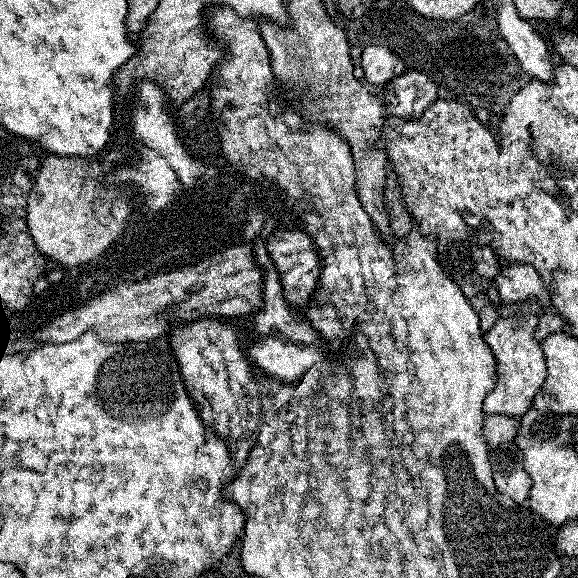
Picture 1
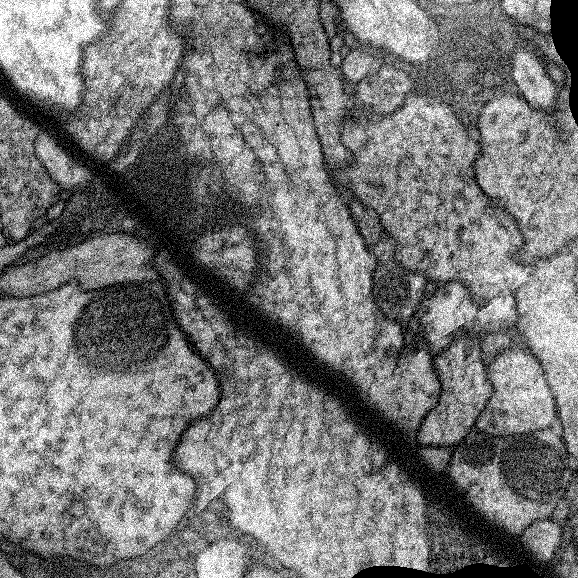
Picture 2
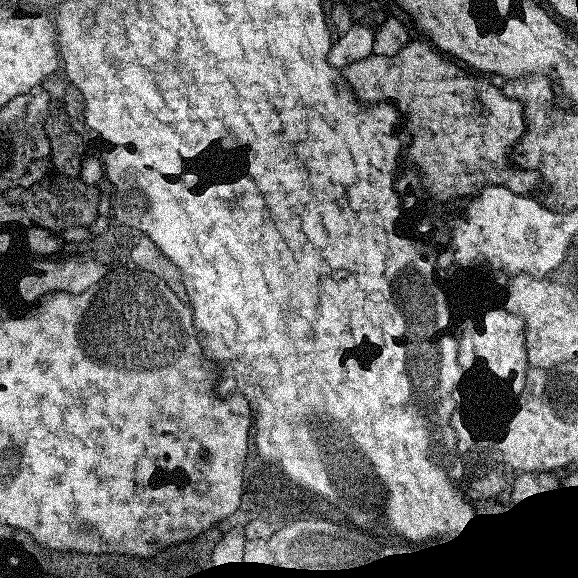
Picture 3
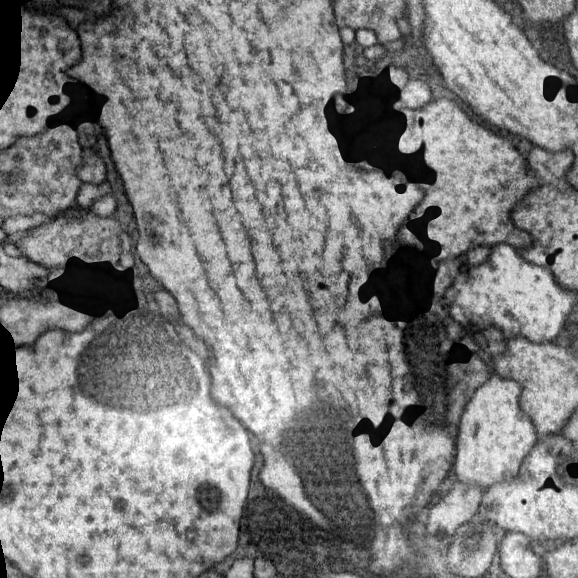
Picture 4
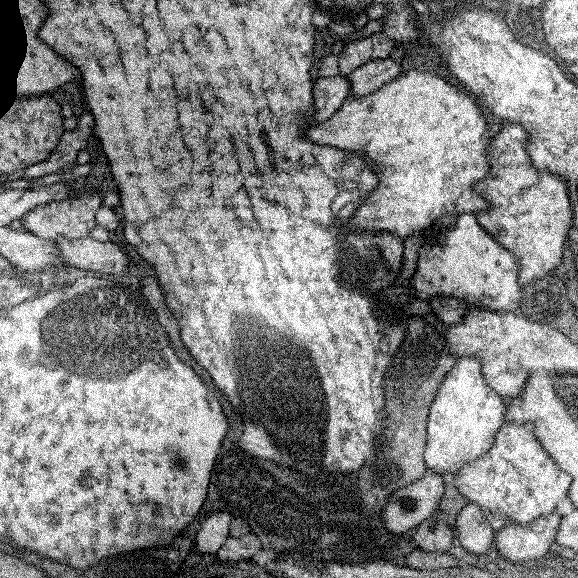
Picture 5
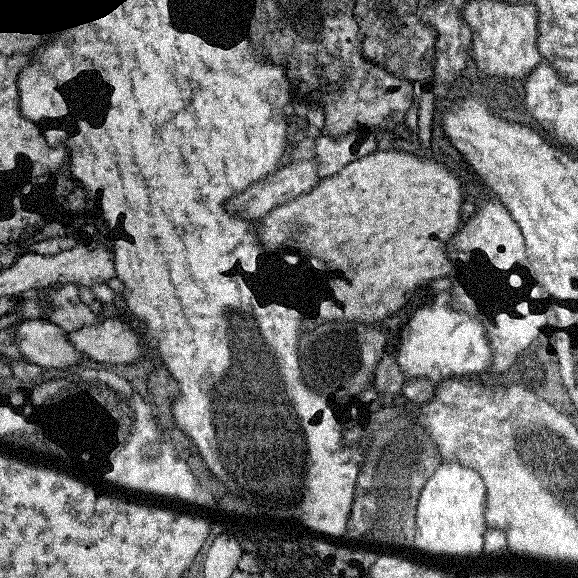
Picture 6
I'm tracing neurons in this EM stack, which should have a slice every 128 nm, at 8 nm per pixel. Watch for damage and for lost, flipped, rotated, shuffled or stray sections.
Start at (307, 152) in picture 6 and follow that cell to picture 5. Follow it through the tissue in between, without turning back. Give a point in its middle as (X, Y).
(329, 67)

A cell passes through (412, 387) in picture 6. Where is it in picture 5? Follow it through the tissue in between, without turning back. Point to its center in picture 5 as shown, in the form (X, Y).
(450, 311)

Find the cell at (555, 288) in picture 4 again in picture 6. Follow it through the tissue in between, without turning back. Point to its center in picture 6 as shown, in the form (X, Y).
(436, 342)

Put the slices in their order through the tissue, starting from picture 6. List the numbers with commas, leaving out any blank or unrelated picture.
6, 5, 4, 3, 2, 1

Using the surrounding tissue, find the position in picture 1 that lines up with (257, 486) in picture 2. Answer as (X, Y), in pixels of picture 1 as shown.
(280, 530)

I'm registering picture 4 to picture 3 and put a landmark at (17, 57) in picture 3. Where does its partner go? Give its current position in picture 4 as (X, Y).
(46, 87)

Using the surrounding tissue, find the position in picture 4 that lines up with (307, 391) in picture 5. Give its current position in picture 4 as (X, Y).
(338, 422)

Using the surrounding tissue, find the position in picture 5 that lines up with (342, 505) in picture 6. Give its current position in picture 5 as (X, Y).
(353, 424)

